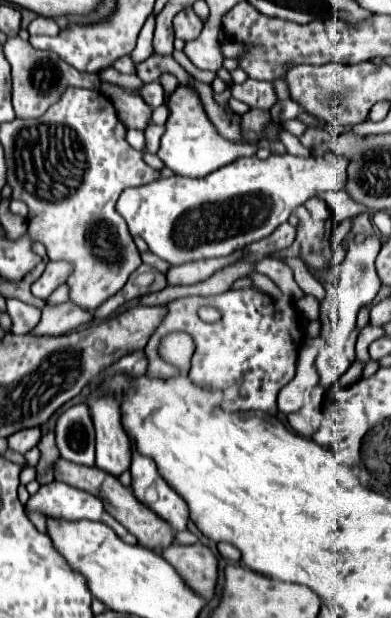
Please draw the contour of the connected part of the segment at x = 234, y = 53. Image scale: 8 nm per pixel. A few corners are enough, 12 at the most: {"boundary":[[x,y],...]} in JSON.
{"boundary":[[236,41],[221,44],[225,58],[237,58],[248,46]]}

